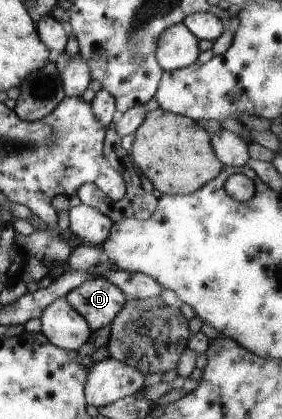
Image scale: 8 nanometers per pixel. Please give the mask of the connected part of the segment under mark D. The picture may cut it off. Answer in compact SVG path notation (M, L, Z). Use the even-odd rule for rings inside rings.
M101 274L83 281L79 287L64 295L67 303L86 319L91 331L111 325L125 303L126 292L115 283L112 275Z

